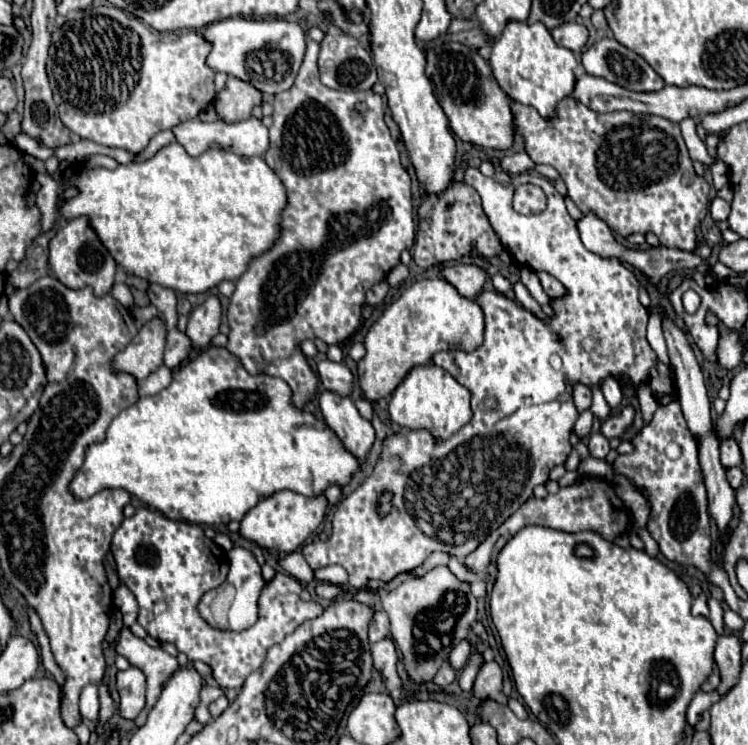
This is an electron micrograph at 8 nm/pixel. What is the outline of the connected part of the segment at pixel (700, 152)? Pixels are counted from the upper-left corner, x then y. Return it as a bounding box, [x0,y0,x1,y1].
[681,118,713,166]

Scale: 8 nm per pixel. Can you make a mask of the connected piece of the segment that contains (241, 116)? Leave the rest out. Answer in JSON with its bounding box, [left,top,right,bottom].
[215,76,261,122]

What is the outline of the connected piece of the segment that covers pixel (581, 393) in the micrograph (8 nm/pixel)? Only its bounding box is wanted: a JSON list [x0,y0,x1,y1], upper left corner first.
[573,382,591,412]

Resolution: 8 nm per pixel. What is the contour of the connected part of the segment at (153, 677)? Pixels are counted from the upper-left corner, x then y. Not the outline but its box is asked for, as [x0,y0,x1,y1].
[115,628,179,726]

